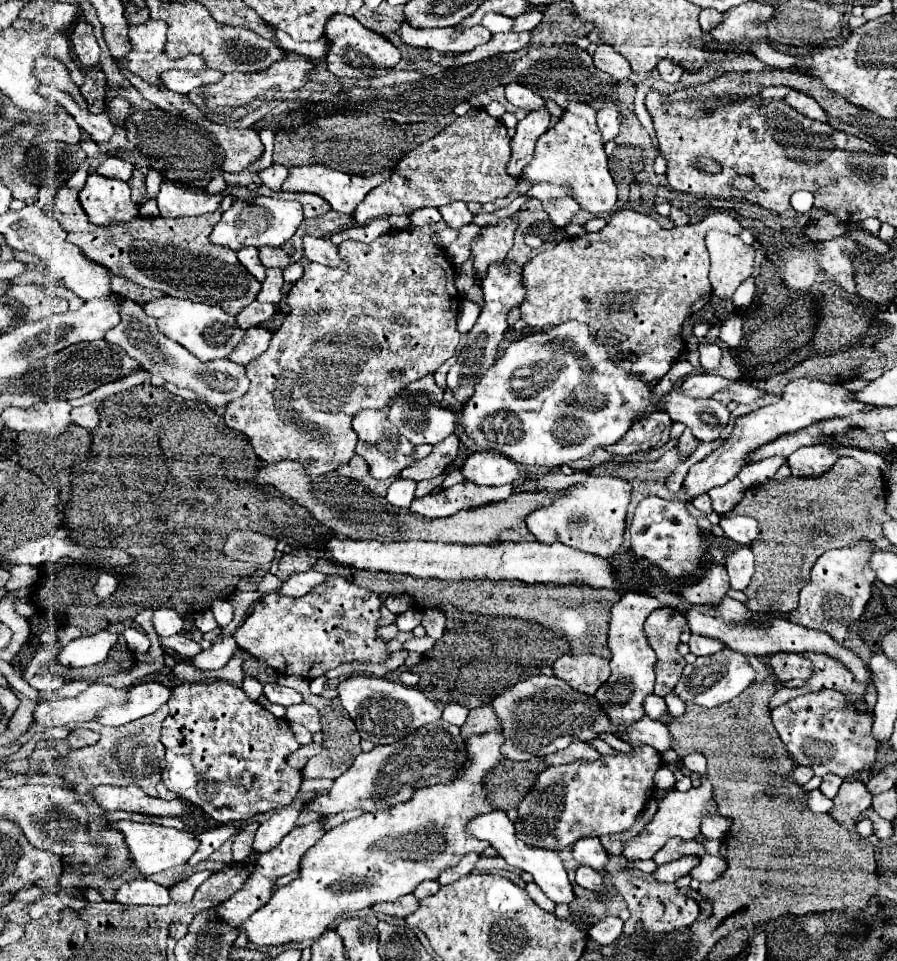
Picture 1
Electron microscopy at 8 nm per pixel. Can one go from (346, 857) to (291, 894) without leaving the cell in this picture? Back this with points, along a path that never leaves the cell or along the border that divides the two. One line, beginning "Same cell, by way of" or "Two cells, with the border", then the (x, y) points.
Same cell, by way of (322, 873)

